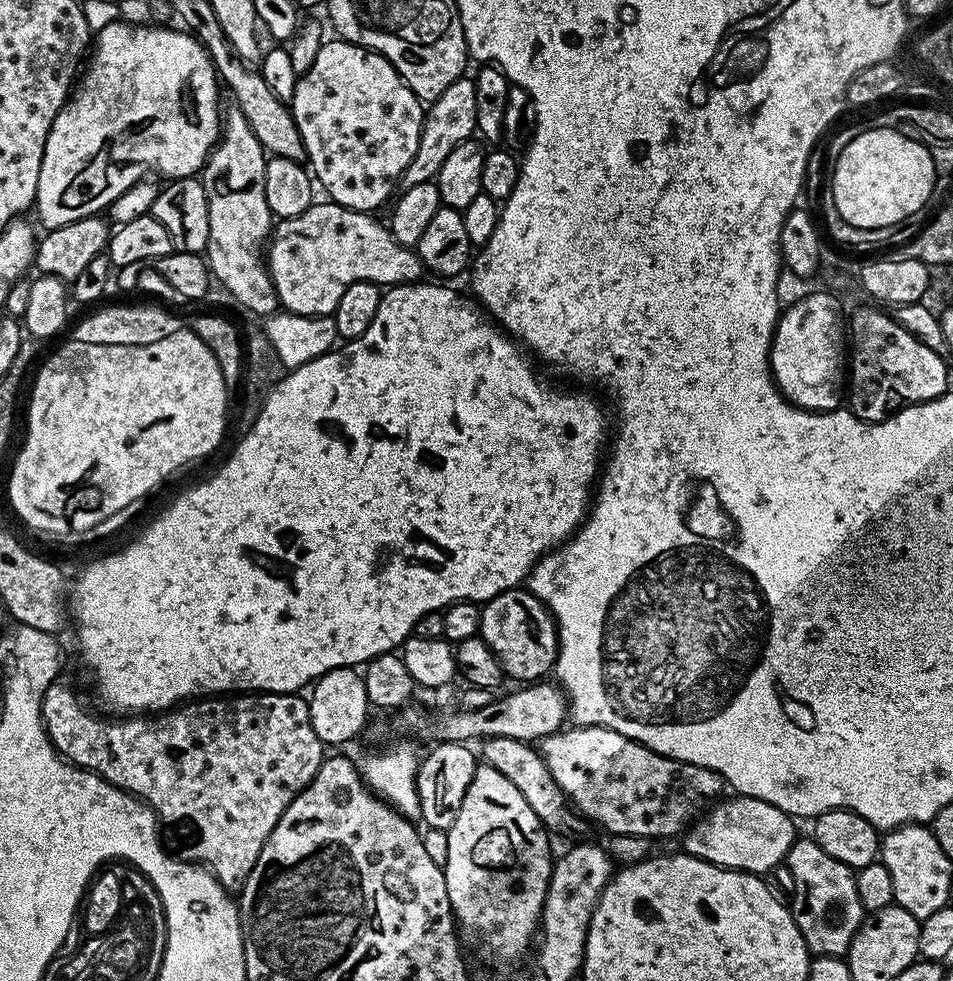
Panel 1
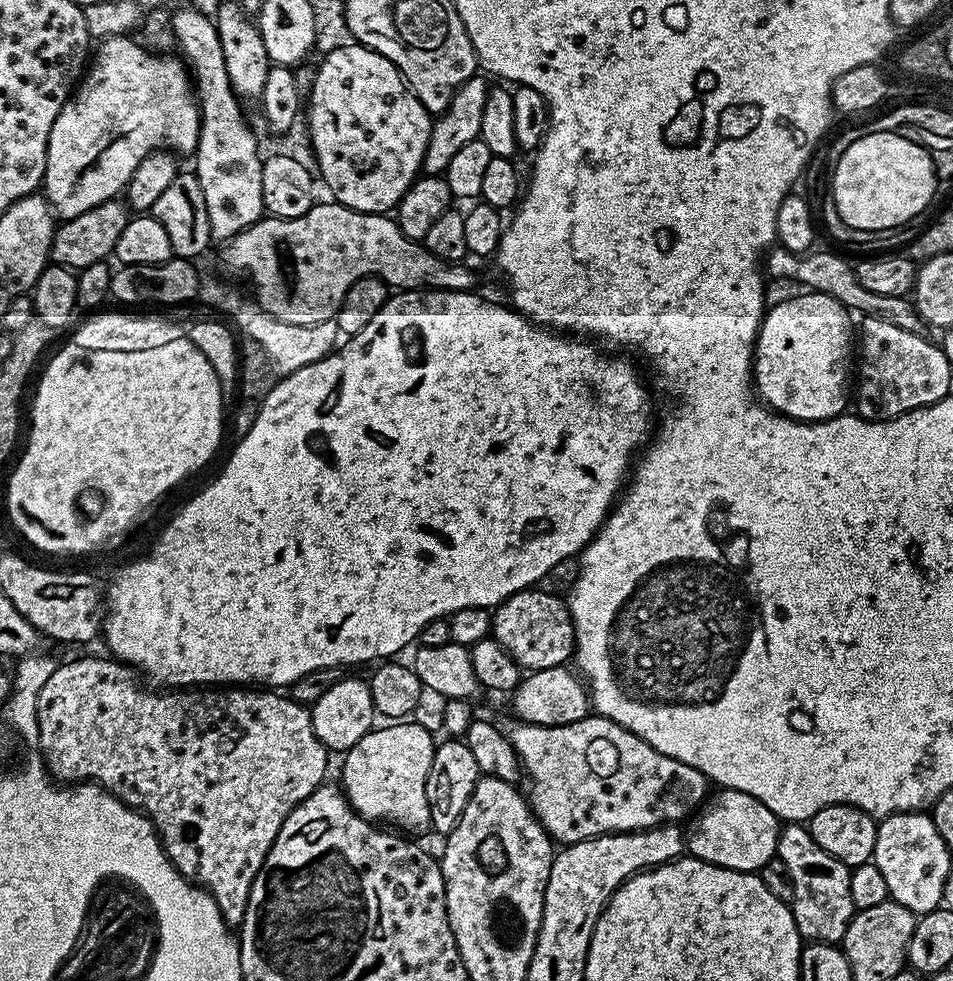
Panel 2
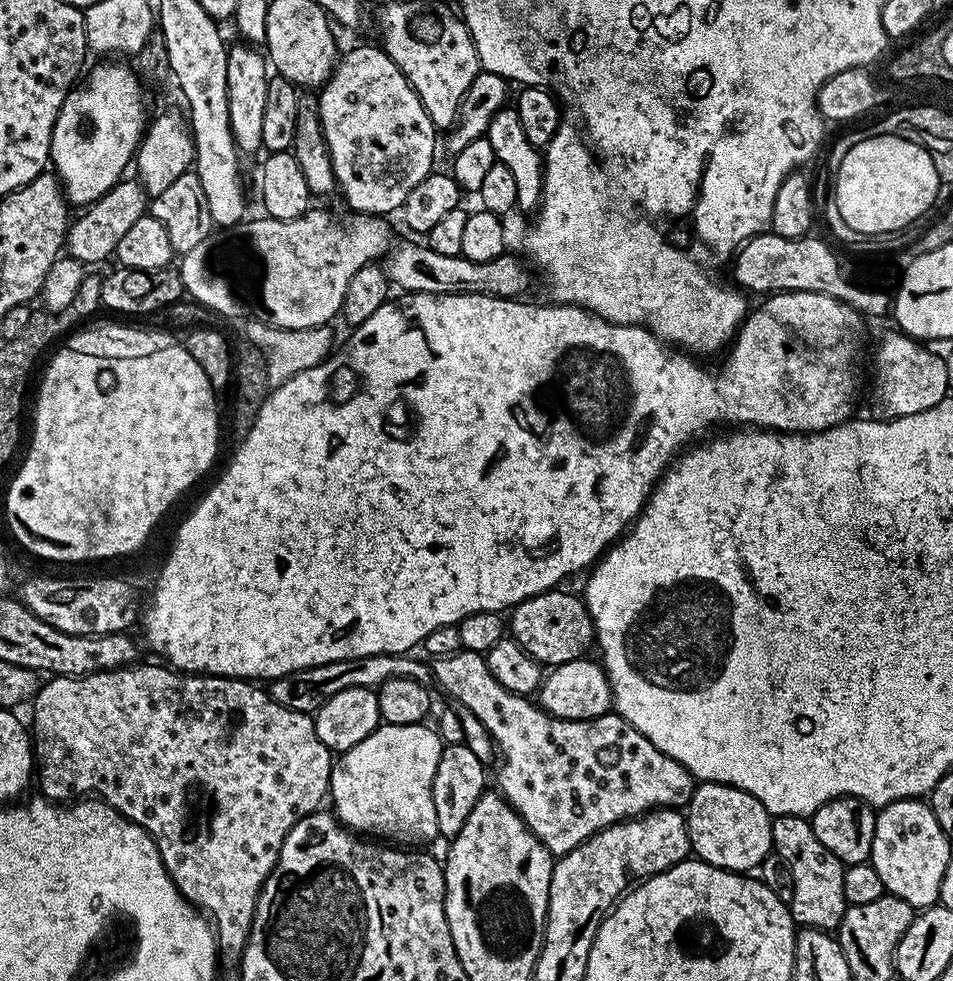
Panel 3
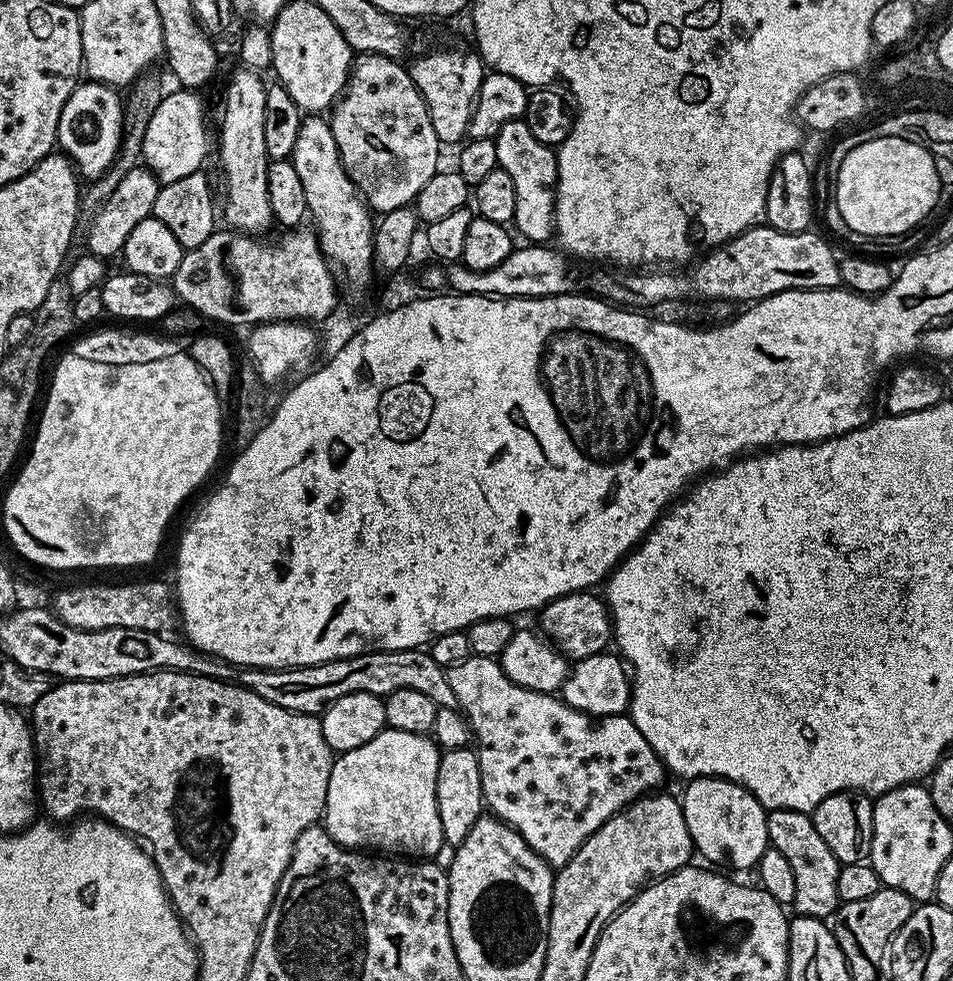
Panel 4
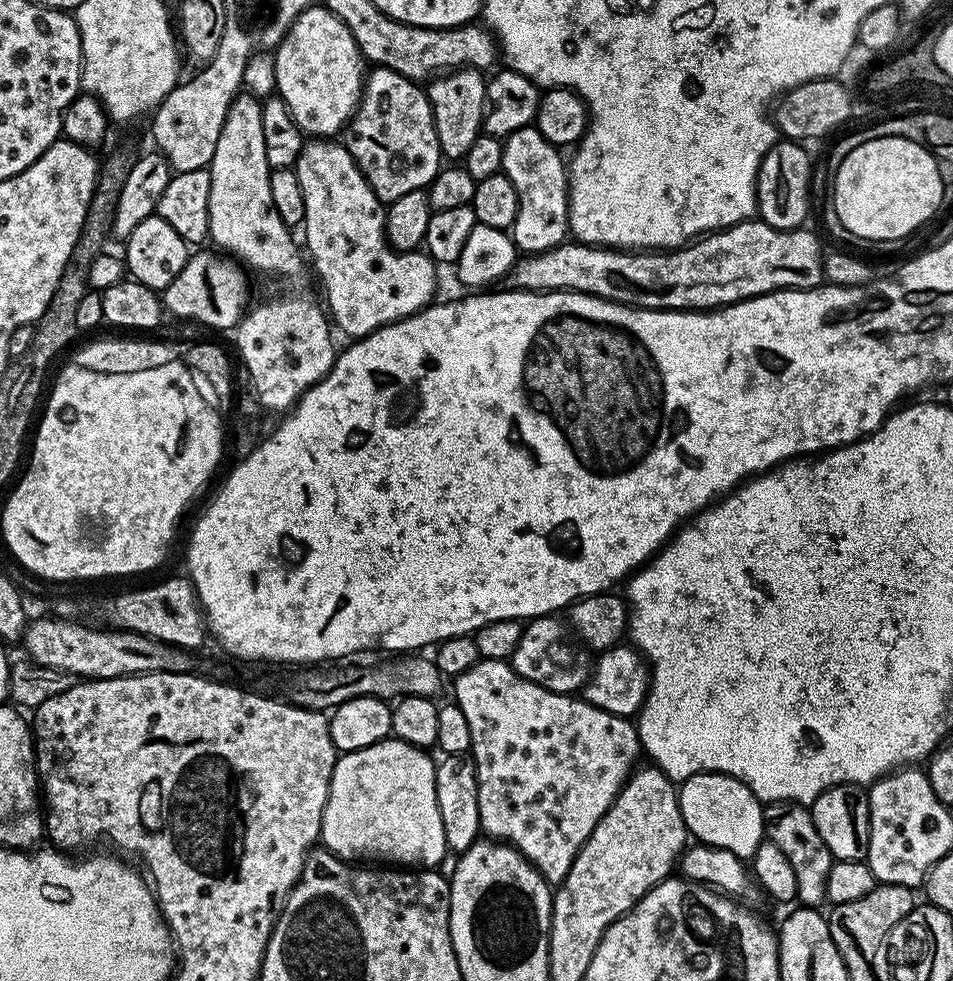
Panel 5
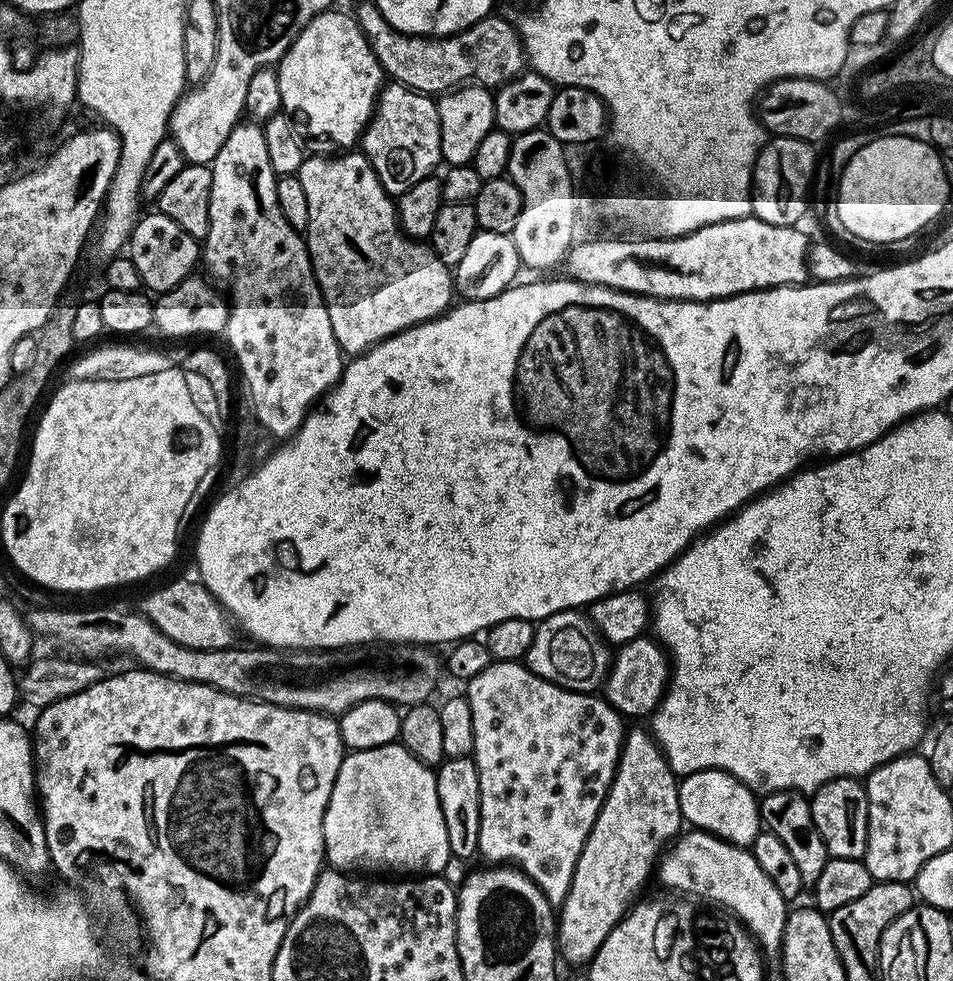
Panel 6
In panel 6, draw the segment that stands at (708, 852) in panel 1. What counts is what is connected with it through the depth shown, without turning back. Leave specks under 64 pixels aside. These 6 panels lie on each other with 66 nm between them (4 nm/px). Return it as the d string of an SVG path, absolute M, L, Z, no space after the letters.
M720 768L702 770L683 777L679 786L680 815L687 823L688 820L692 823L689 825L693 829L709 832L719 840L741 846L752 845L756 835L761 832L757 793L750 791L741 780L728 772L723 772Z

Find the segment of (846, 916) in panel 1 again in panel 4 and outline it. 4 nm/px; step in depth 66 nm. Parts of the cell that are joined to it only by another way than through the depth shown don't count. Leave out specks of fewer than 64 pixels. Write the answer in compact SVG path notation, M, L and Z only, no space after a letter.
M774 808L768 812L766 830L768 831L769 845L782 850L782 855L790 861L790 866L794 866L794 882L797 884L797 888L794 890L794 902L791 907L794 909L795 915L809 916L819 920L831 917L842 903L838 898L838 874L840 873L841 863L834 858L830 846L826 846L826 842L822 842L822 838L818 835L818 830L814 830L814 822L811 815L798 810Z

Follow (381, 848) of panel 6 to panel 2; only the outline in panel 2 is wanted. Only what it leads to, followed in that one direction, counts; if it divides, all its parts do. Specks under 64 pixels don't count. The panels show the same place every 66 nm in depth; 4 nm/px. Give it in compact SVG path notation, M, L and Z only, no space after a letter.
M388 722L380 728L373 727L354 747L343 753L344 780L342 787L349 804L359 816L373 822L385 820L385 825L395 826L408 834L419 834L431 825L430 806L426 802L426 778L430 774L430 762L434 762L437 741L420 724L412 722Z

